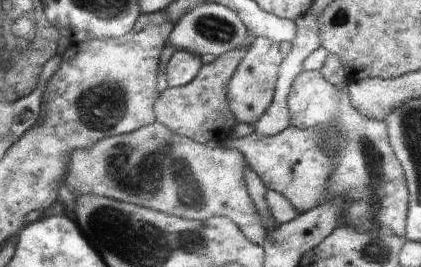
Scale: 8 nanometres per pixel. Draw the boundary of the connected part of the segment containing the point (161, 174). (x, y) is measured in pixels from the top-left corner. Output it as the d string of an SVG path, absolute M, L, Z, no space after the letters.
M157 121L128 134L101 139L91 148L75 151L70 157L66 183L77 197L83 194L105 196L200 222L211 217L232 218L251 241L259 245L270 240L272 234L267 233L266 226L258 218L258 205L251 197L245 178L245 157L238 149L223 145L208 149Z

